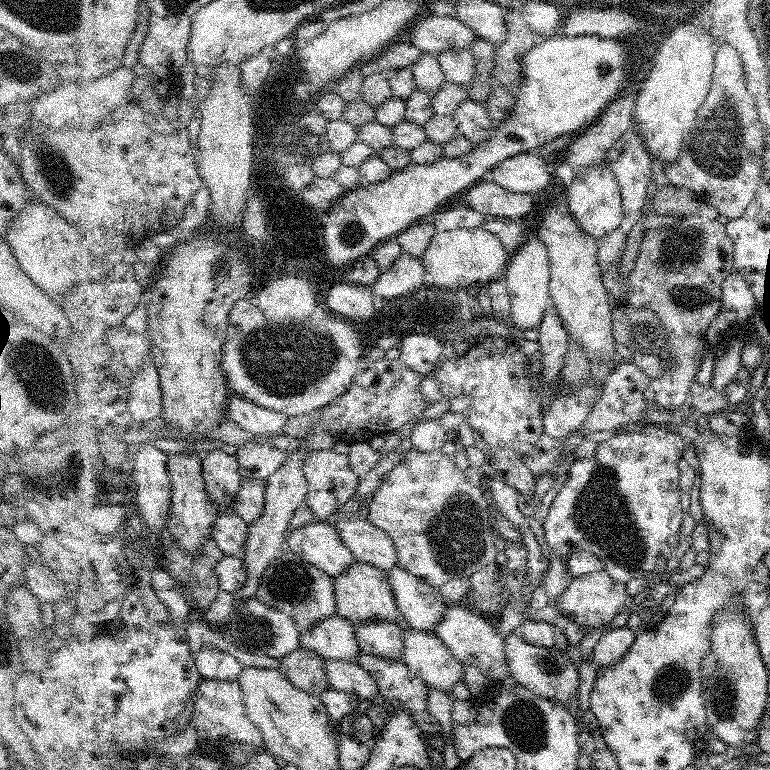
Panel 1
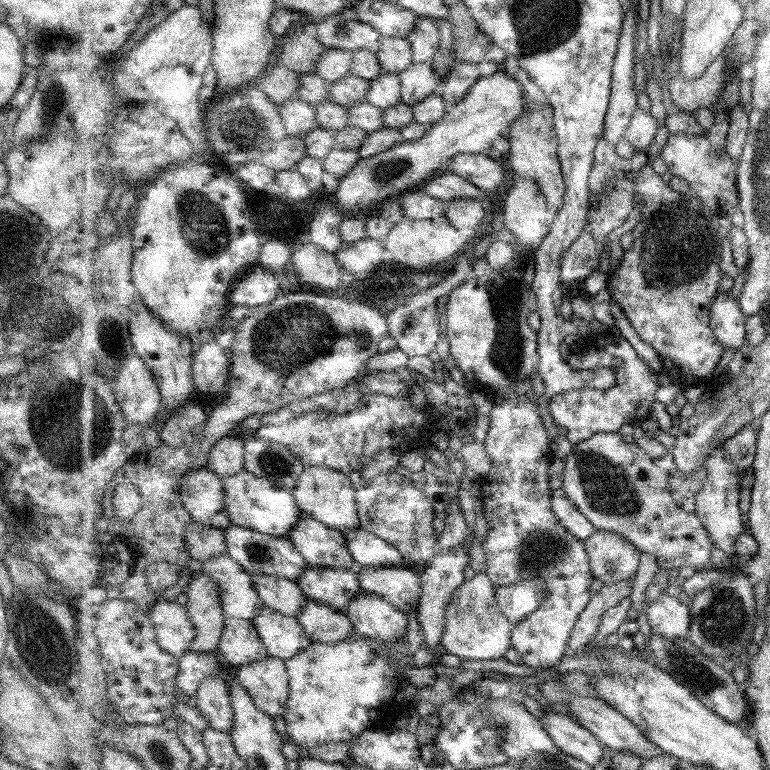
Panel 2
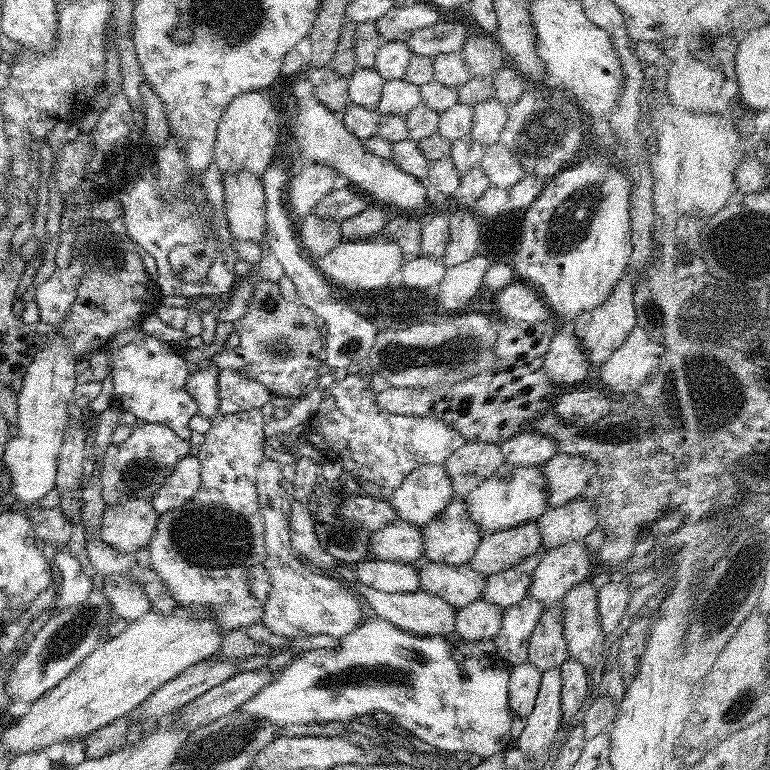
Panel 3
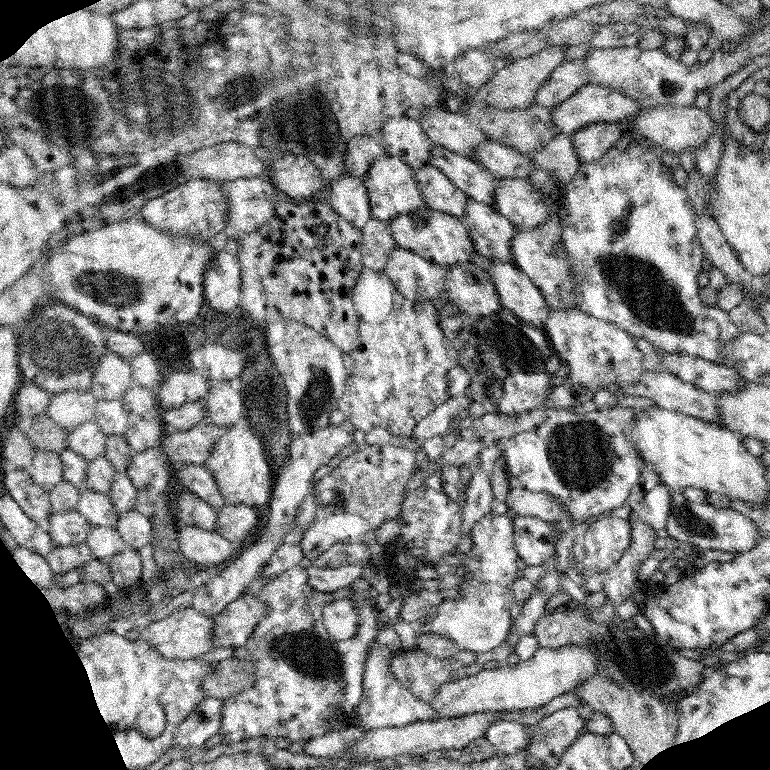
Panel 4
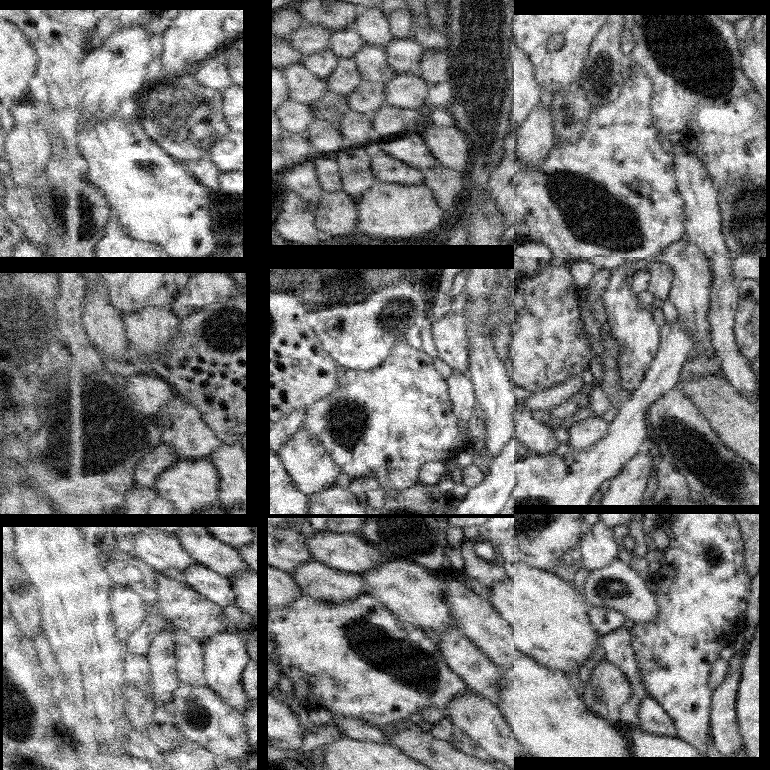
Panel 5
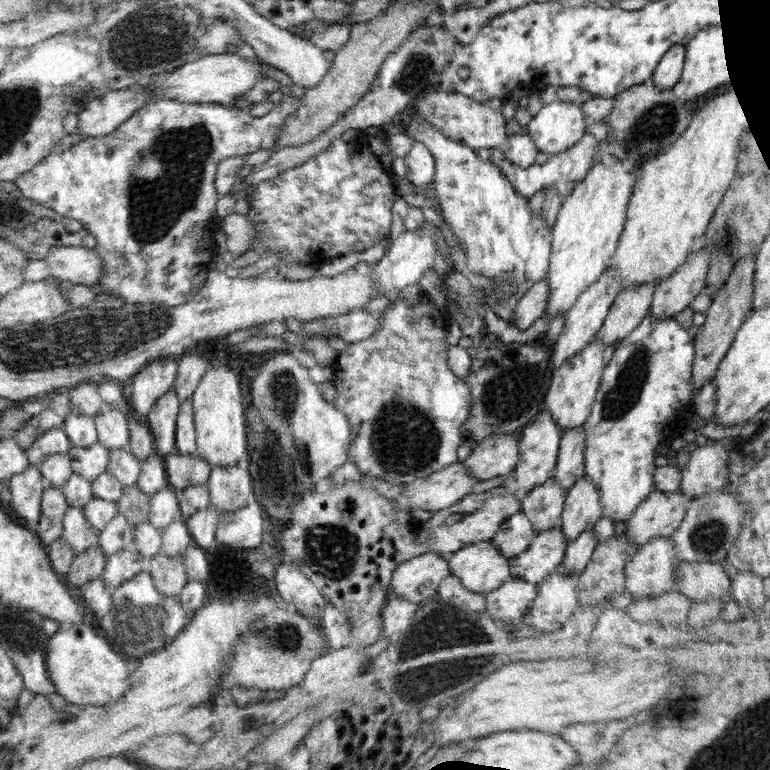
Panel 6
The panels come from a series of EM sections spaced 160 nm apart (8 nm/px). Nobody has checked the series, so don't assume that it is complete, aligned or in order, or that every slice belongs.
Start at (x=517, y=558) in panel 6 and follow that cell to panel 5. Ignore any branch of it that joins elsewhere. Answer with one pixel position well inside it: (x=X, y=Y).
(x=229, y=562)

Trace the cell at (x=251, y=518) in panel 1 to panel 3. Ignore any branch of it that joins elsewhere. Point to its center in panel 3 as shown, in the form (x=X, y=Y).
(x=524, y=450)

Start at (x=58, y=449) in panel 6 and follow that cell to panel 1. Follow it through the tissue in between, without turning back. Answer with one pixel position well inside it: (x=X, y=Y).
(x=459, y=66)

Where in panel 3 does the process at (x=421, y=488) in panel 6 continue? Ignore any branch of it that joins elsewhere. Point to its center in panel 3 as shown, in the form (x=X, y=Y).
(x=426, y=489)

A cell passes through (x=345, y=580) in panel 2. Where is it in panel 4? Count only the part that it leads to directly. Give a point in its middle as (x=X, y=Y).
(x=490, y=232)

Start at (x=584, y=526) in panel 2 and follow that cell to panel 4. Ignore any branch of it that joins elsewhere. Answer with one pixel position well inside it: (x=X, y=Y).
(x=544, y=506)

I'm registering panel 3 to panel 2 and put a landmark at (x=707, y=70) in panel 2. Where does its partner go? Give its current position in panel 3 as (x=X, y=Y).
(x=45, y=78)

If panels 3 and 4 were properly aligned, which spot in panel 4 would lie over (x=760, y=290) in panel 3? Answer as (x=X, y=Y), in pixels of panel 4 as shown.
(x=113, y=78)

